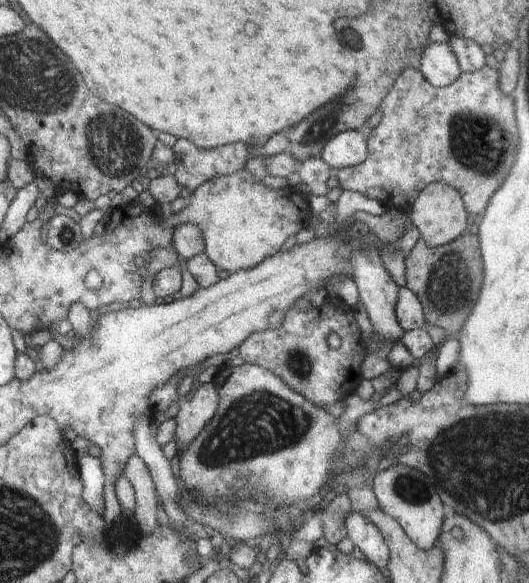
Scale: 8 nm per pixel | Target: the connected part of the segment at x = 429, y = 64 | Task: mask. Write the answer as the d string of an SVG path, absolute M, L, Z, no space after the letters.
M435 42L425 46L418 70L431 85L440 88L452 84L461 73L450 45Z

